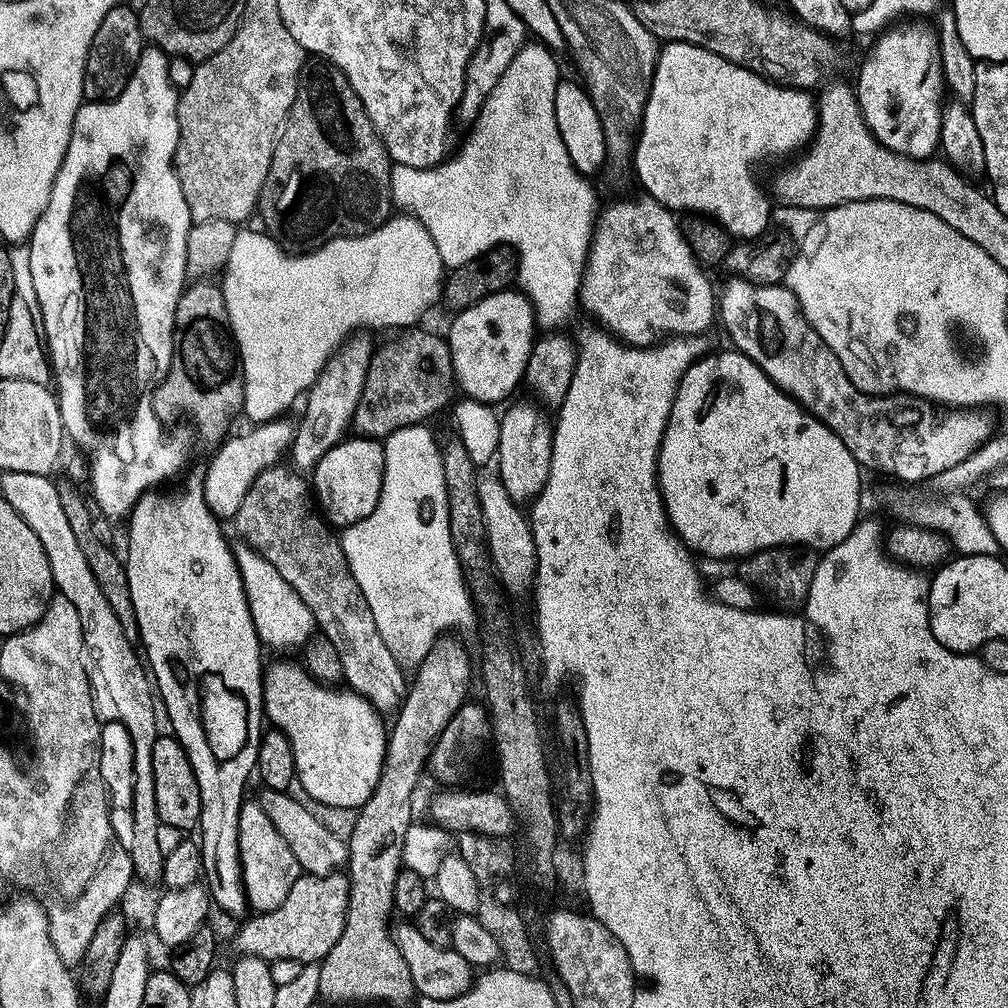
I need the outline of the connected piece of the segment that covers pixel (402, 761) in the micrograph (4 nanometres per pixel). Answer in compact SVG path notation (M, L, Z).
M441 638L432 645L432 648L424 655L424 660L415 669L416 681L411 681L410 687L407 689L404 697L404 703L400 705L398 711L395 713L394 719L390 724L390 735L388 738L388 750L384 755L384 769L378 780L378 786L374 790L374 794L370 794L370 798L358 809L355 813L356 821L352 824L352 833L346 836L346 843L348 846L348 862L346 865L346 875L348 878L348 909L346 910L346 926L342 930L338 942L334 942L334 947L330 950L330 954L326 954L323 960L319 961L318 967L320 973L318 974L318 990L320 991L319 999L329 1000L332 1004L404 1004L408 999L411 1001L414 996L414 989L412 986L412 979L410 978L410 966L406 966L406 958L402 958L402 950L398 950L396 945L396 937L393 929L388 928L388 915L393 915L394 909L392 903L394 902L394 878L398 878L400 869L403 863L403 842L406 841L407 828L414 822L412 816L412 795L416 792L416 783L420 780L420 771L426 768L429 763L429 757L432 755L436 740L442 735L445 726L454 718L455 714L466 701L468 696L468 683L474 678L474 660L468 657L468 648L460 640L448 640L452 638Z

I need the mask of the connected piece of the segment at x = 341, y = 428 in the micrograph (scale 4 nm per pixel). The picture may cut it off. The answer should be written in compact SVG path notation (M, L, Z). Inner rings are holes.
M353 334L340 345L339 349L333 352L328 364L320 371L320 376L312 383L312 387L306 393L304 404L304 417L300 424L295 425L290 449L291 463L300 470L311 470L316 463L326 454L345 439L347 428L356 407L360 405L360 399L364 393L364 384L368 380L368 365L372 362L374 347L368 334Z

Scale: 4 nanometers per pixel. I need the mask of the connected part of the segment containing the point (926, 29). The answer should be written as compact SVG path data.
M900 22L879 33L879 35L875 37L876 45L873 46L872 53L868 56L868 61L861 66L860 73L857 74L856 80L854 79L854 91L860 103L860 109L864 111L866 126L874 134L874 138L878 143L883 145L884 148L889 148L895 152L901 152L903 156L928 158L935 153L932 151L937 151L940 143L940 127L942 126L942 118L944 117L944 109L946 107L944 100L944 94L946 95L946 83L944 80L943 66L940 64L940 48L937 33L934 31L931 23L929 23L929 25L922 23L926 22Z

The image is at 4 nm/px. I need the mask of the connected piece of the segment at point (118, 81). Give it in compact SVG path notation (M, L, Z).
M122 2L117 8L110 10L110 14L102 18L102 26L98 26L94 42L90 42L90 50L86 54L83 99L95 102L118 98L118 94L122 94L122 90L130 82L132 71L141 63L145 47L146 37L140 29L137 9L127 8L127 3Z

